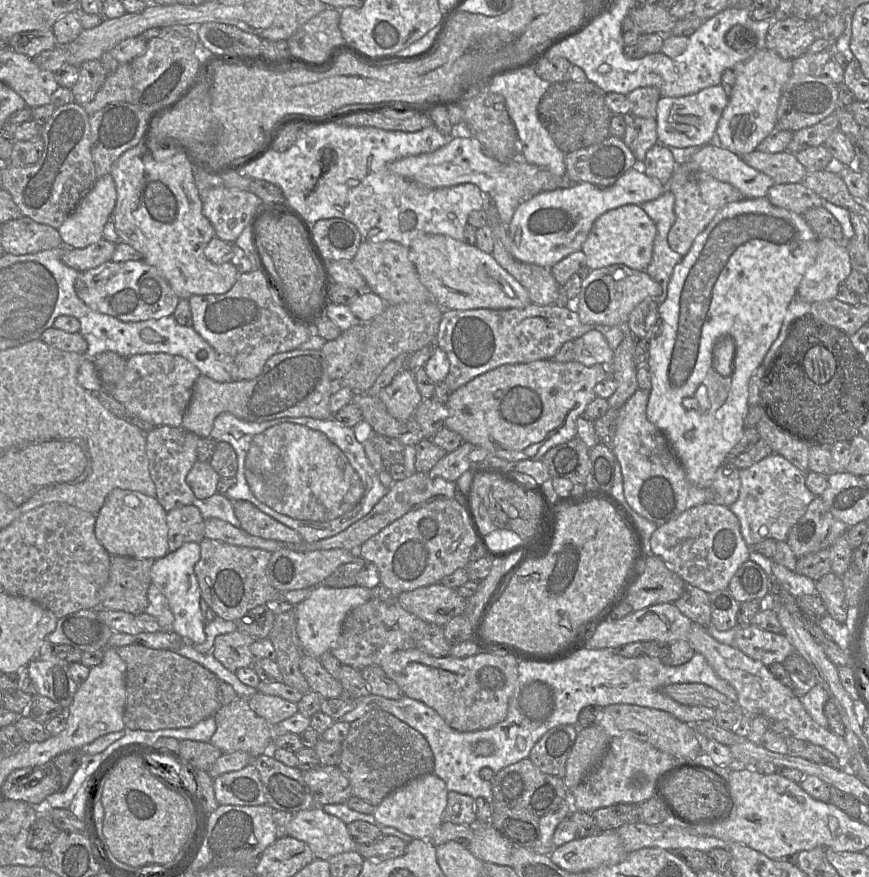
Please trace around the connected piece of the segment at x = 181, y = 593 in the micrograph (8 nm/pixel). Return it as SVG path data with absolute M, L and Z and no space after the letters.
M195 542L183 544L176 551L155 560L150 570L151 583L165 595L174 615L172 630L191 644L201 644L206 639L205 618L200 609L200 588L194 573L194 566L200 559L200 545Z

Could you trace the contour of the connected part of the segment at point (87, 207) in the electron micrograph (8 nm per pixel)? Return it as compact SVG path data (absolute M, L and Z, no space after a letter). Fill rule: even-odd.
M111 174L97 178L92 188L85 194L75 210L58 228L63 246L85 248L103 239L104 226L112 217L116 201L116 185Z

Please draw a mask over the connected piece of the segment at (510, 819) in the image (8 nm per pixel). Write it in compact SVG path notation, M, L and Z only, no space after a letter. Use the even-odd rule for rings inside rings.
M529 758L509 765L491 780L490 824L514 846L533 849L539 835L539 820L568 799L564 780L541 772Z

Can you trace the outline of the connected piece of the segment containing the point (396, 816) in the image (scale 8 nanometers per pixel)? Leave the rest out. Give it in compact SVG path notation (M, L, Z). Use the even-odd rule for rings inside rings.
M433 773L414 779L395 790L375 808L374 825L395 828L414 840L430 841L434 832L443 823L442 815L447 805L448 790L443 780Z

